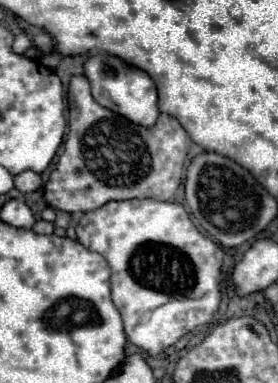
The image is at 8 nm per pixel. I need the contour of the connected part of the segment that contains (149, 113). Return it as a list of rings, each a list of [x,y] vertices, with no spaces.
[[[106,53],[92,55],[84,63],[84,69],[86,69],[86,77],[92,85],[94,99],[102,107],[112,109],[114,113],[130,119],[132,123],[136,123],[140,127],[150,129],[150,127],[156,125],[158,115],[160,115],[160,111],[158,111],[158,93],[156,93],[154,81],[148,77],[148,73],[142,73],[140,69],[128,67],[122,59],[106,55]]]

